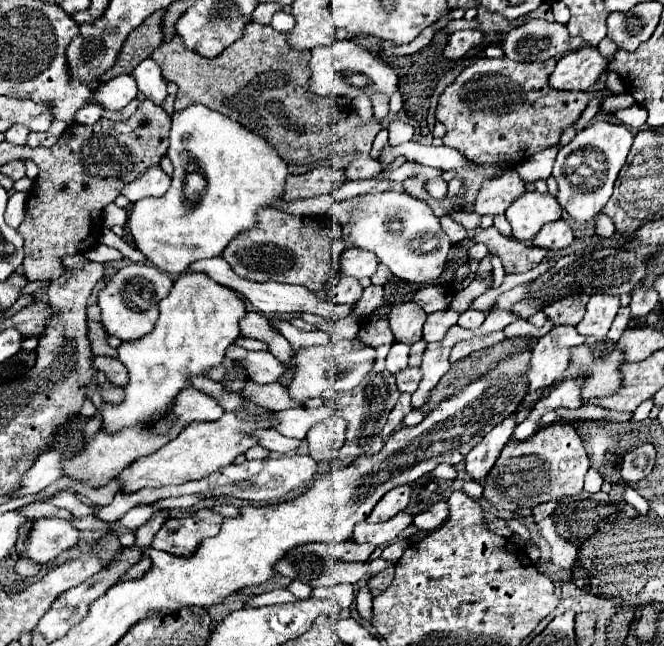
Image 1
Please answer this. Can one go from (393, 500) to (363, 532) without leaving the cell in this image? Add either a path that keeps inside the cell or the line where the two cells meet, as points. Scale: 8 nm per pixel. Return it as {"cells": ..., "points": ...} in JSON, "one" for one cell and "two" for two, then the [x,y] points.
{"cells":"two","points":[[367,521],[373,524],[383,523],[384,521],[388,521],[388,519],[395,517],[402,509],[407,508]]}

